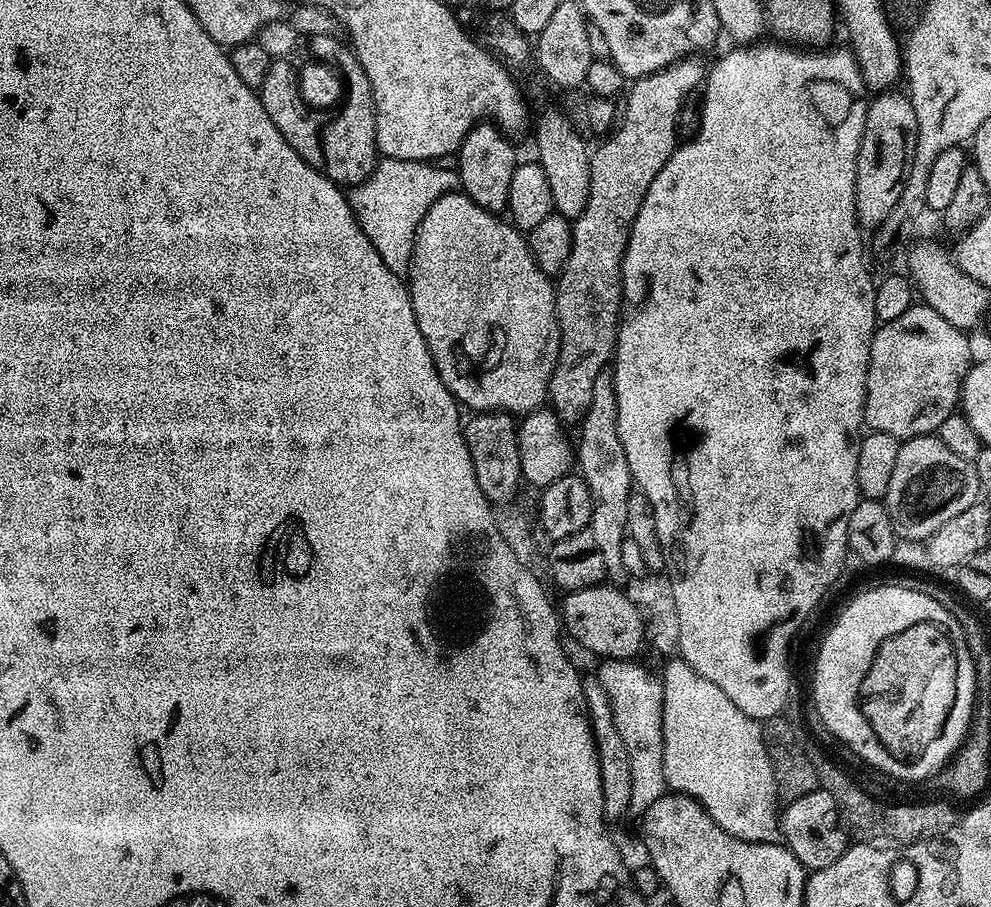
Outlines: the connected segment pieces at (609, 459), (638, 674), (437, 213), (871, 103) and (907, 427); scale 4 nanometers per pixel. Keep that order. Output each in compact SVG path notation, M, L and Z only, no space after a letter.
M611 371L598 374L594 382L594 397L590 410L579 425L580 438L576 440L576 464L590 490L592 508L588 530L602 553L605 563L605 579L616 587L625 587L630 577L622 561L622 542L626 538L626 517L629 498L634 490L629 462L618 435L618 408L615 377Z
M605 660L599 661L600 669L594 672L594 679L600 683L602 690L606 690L606 698L610 700L610 710L613 711L614 726L618 726L618 734L622 737L622 742L626 746L626 750L630 753L630 806L628 807L628 816L634 818L643 817L646 810L650 810L650 806L654 806L654 802L658 802L658 798L662 798L666 794L668 783L666 782L666 774L664 773L664 727L662 726L662 706L664 705L664 686L659 679L656 680L652 676L647 676L639 663L630 660Z
M463 190L448 192L438 202L426 210L426 218L416 231L416 245L412 251L412 265L408 267L406 277L408 292L412 296L414 318L418 318L418 330L422 330L422 338L426 338L426 346L432 355L434 366L442 378L442 382L450 390L450 394L465 409L472 408L478 412L510 412L527 414L535 412L549 399L548 387L554 374L554 366L560 357L560 323L556 317L556 289L553 277L547 276L538 266L534 254L528 245L528 237L515 224L501 218L495 212L487 212L478 202L474 202Z
M884 90L868 100L862 142L856 159L856 216L864 230L874 230L886 222L886 214L894 210L912 169L918 118L914 118L911 99L903 91L896 91Z
M913 302L910 310L894 322L880 324L870 346L870 362L866 378L864 422L873 432L890 434L901 442L915 436L935 433L948 416L957 411L960 402L960 385L974 363L972 348L961 329L950 326L938 310L923 302Z

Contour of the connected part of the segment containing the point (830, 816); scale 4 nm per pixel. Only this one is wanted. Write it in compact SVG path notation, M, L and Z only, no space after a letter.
M821 790L802 794L802 798L787 801L785 808L788 809L779 813L780 828L784 832L783 843L805 870L825 868L842 858L850 846L850 837L830 794Z

